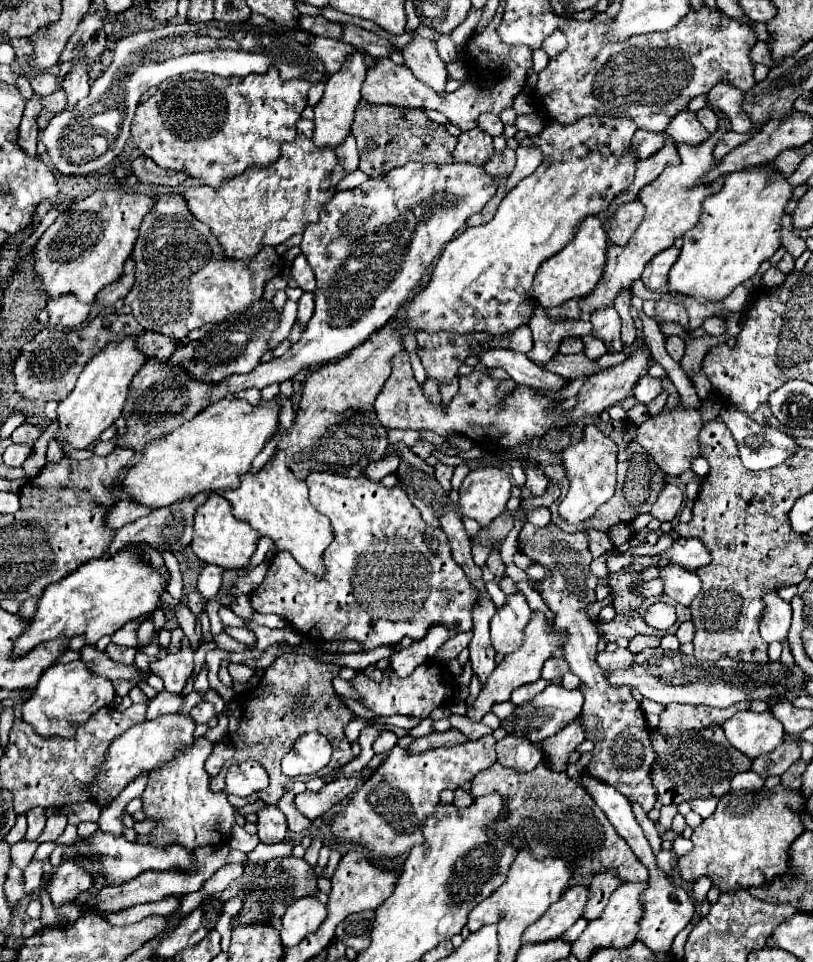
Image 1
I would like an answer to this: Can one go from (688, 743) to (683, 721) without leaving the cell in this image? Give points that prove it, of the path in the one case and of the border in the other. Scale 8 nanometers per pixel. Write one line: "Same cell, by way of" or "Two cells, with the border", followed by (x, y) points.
Two cells, with the border (656, 730), (658, 732), (658, 735), (664, 737), (677, 737), (686, 733), (703, 730), (703, 728), (708, 728), (712, 725), (722, 726)

